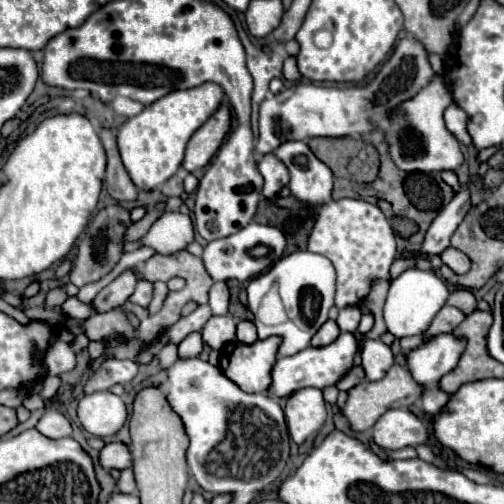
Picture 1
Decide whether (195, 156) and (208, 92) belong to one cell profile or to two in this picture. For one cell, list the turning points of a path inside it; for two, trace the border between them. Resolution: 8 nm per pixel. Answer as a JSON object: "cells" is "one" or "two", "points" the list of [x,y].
{"cells":"two","points":[[182,170],[185,149],[190,138],[216,112],[220,104],[226,100]]}

